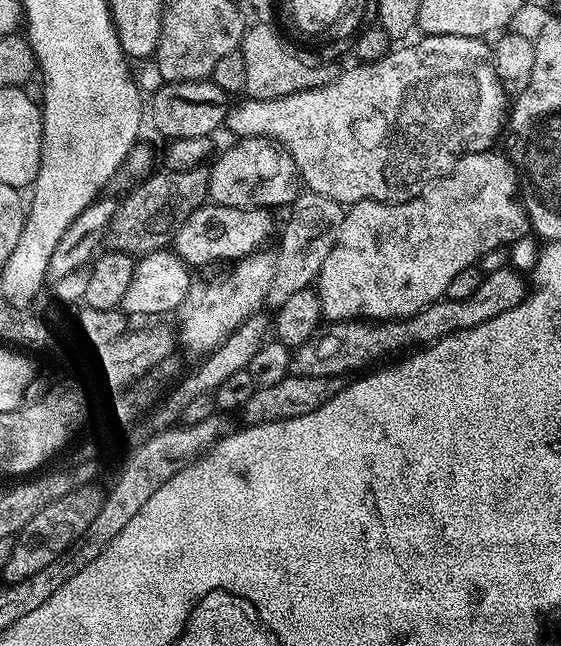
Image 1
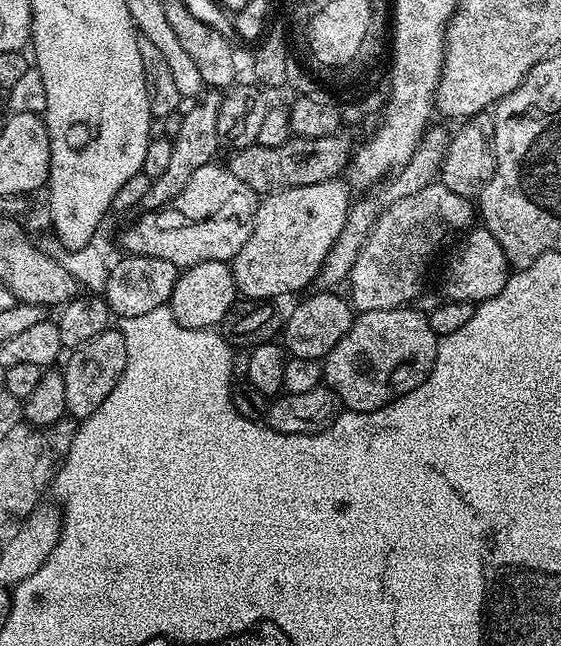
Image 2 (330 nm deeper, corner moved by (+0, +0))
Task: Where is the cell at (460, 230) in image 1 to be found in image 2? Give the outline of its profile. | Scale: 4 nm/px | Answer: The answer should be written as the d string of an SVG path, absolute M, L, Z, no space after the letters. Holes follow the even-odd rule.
M433 182L394 202L378 218L378 222L372 227L370 238L362 246L358 254L358 262L354 262L354 270L350 277L350 303L357 313L369 312L370 310L386 310L387 308L402 308L411 305L425 287L424 275L440 248L440 243L447 236L455 232L463 233L473 227L474 204L469 197L456 194L441 182Z

